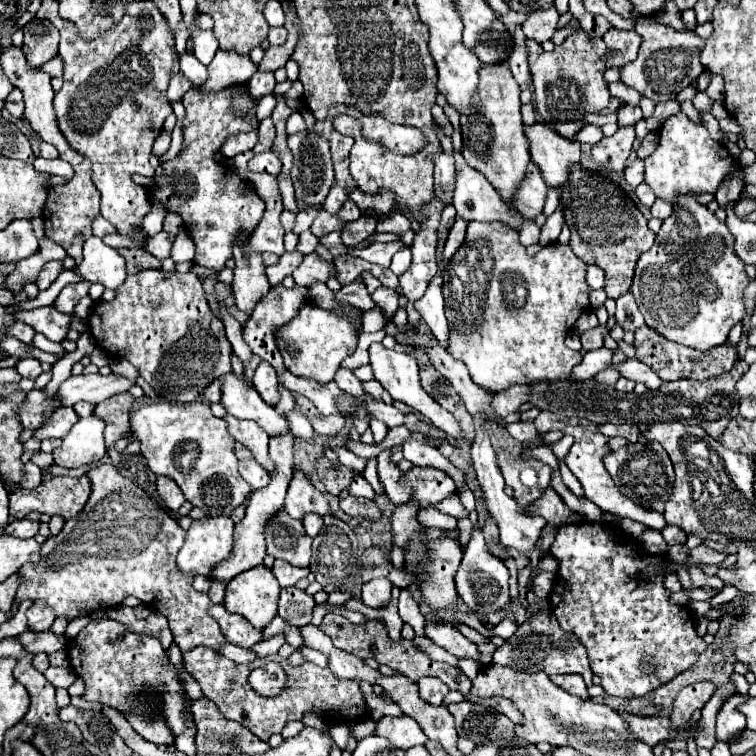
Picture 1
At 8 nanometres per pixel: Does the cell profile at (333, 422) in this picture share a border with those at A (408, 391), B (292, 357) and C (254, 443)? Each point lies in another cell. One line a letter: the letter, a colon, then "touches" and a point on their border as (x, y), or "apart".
A: apart
B: apart
C: apart

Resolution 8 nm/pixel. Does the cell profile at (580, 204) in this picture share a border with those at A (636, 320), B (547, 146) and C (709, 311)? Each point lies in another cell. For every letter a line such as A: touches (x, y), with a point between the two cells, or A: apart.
A: touches (621, 294)
B: touches (569, 174)
C: touches (637, 262)

